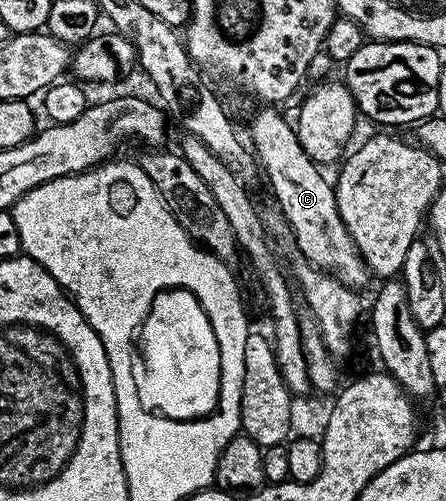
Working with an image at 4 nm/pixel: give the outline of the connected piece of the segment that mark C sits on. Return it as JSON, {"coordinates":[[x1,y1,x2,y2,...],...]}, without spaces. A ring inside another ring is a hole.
{"coordinates":[[260,108,252,118,252,142,251,149,258,163,262,174,268,177,268,186,272,189,272,194,276,197,276,202,280,205,280,210,284,213,284,218,288,221,288,226,292,229,292,234,296,237,296,246,305,257,307,263,315,266,319,270,329,272,344,286,360,288,367,278,370,278,370,271,360,259,354,240,350,240,350,234,344,224,336,207,336,192,331,181,328,182,320,175,321,167,312,161,312,157,304,151,302,144,296,135,295,125,288,122,279,114,276,108]]}

